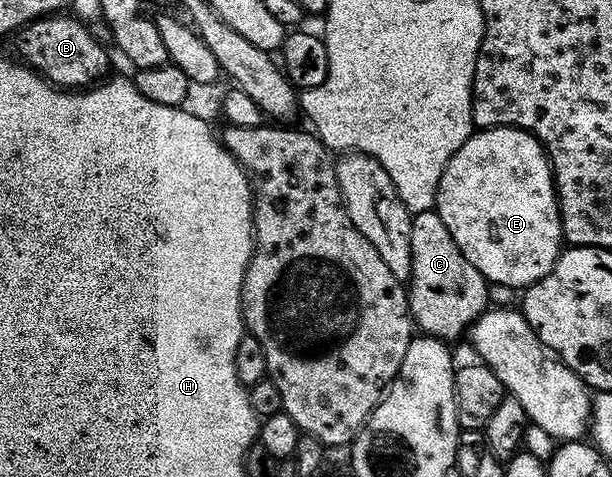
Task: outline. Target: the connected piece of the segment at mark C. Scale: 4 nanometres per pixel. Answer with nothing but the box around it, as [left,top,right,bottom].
[406,210,489,341]

